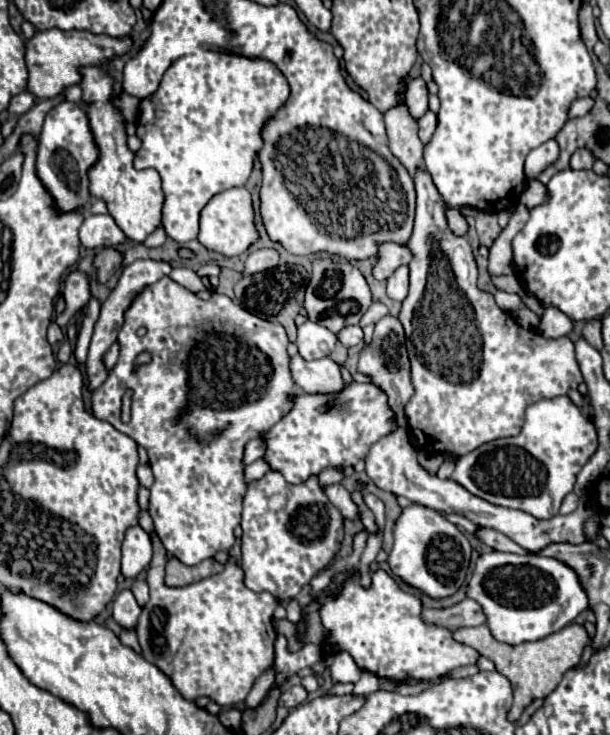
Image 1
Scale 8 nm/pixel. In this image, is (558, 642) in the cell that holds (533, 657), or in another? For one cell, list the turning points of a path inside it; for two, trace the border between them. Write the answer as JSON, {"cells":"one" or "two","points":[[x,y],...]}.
{"cells":"one","points":[[543,645]]}

